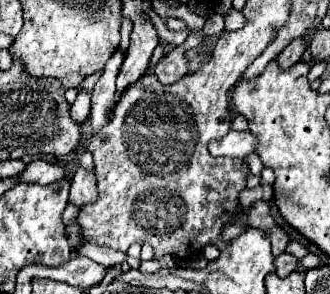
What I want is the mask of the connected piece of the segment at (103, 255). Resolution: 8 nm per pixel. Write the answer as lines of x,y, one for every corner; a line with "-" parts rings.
81,243
75,251
75,255
85,255
105,267
111,267
111,265
119,265
125,261
125,253
119,253
115,249
109,249
109,247
99,247
99,245
93,245
93,243

